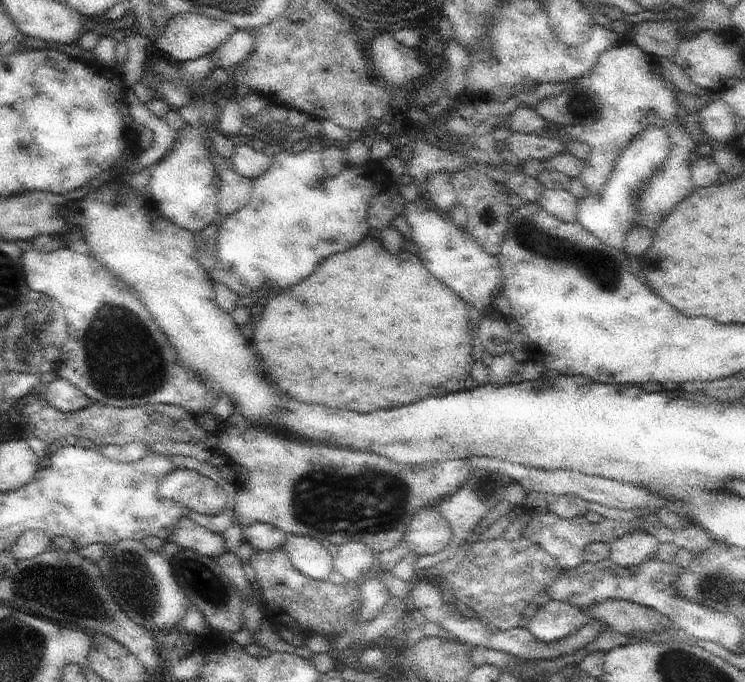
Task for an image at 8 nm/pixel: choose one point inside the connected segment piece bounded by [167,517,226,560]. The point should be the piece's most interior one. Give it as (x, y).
(187, 534)

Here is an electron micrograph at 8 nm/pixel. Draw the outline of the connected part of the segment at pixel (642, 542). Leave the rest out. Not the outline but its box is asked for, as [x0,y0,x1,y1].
[609,529,660,567]

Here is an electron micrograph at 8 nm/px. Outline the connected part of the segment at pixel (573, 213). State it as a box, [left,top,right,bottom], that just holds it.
[538,189,579,223]

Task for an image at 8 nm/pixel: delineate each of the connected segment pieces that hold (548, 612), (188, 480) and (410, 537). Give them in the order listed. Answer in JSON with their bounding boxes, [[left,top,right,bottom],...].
[[525,599,589,643],[158,469,229,515],[404,507,453,556]]

